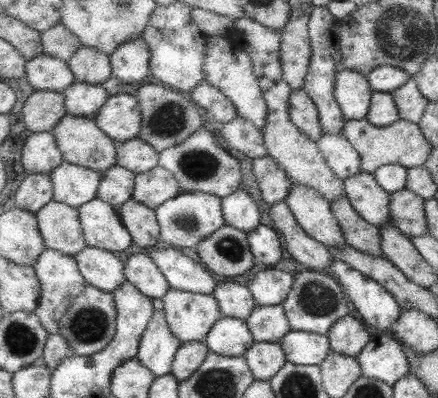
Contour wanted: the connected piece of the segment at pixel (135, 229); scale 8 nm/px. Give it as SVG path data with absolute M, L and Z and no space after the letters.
M131 199L117 210L126 228L130 230L136 246L147 248L161 242L161 225L156 208Z

